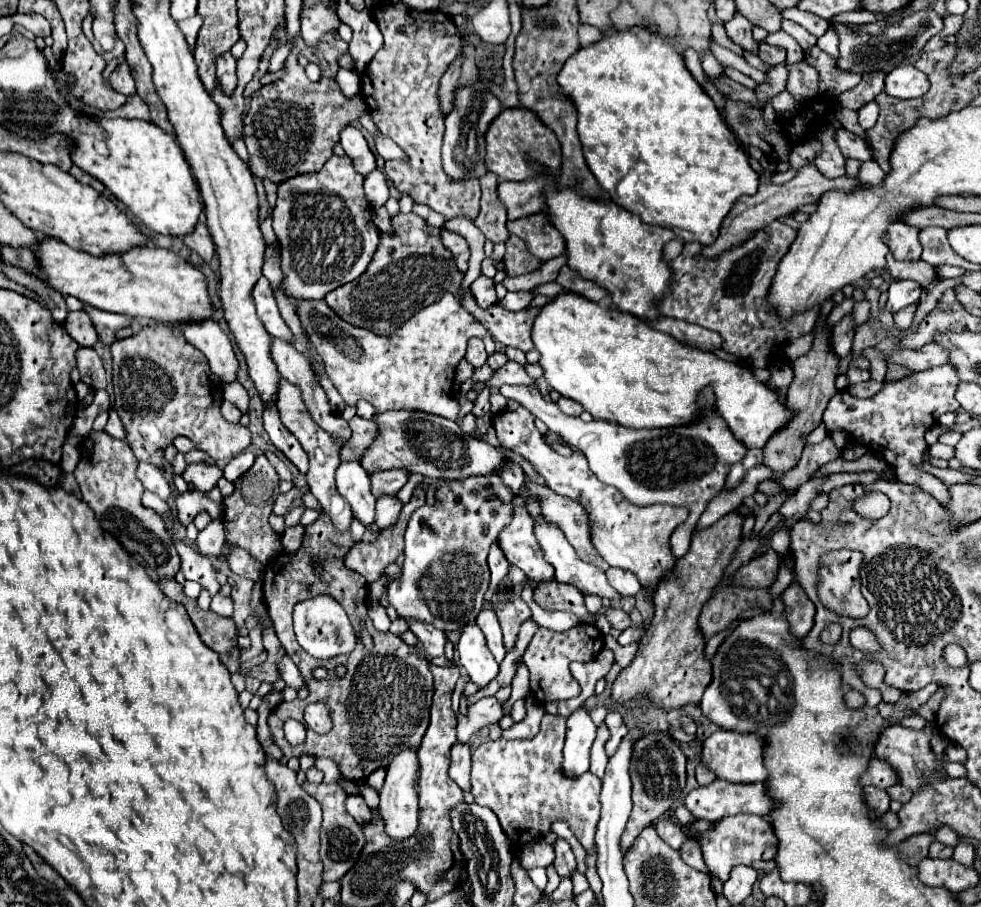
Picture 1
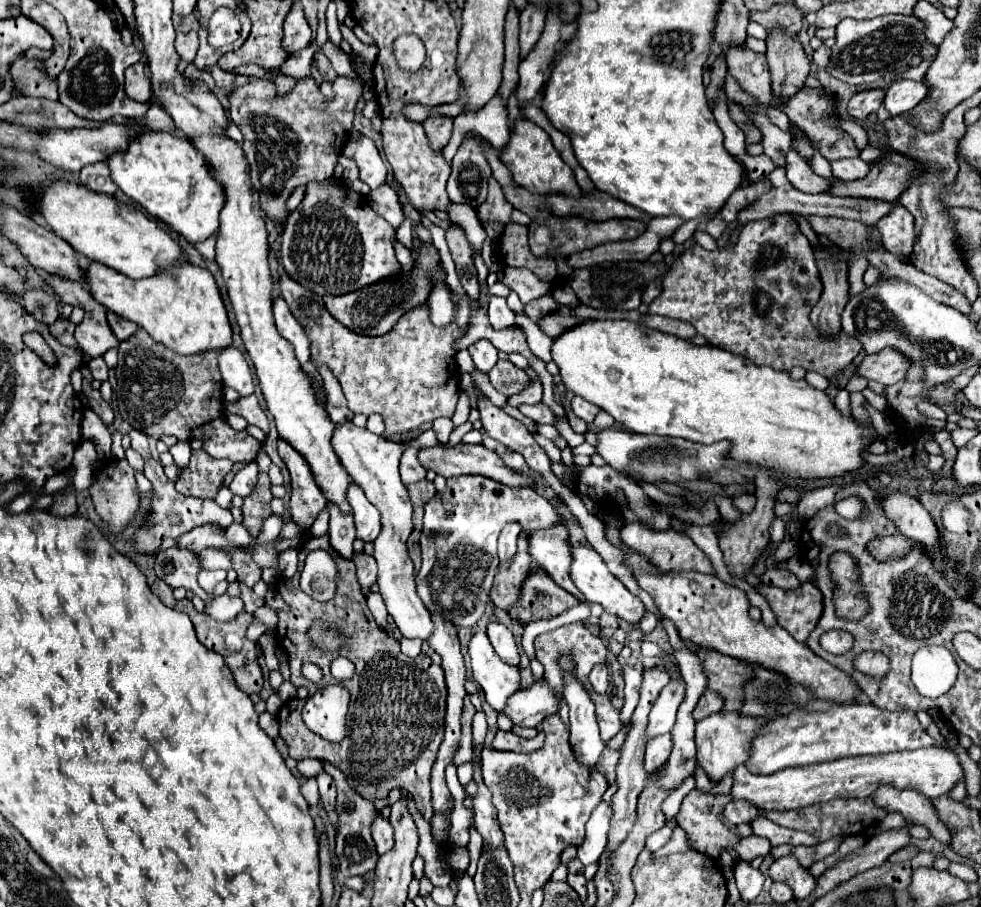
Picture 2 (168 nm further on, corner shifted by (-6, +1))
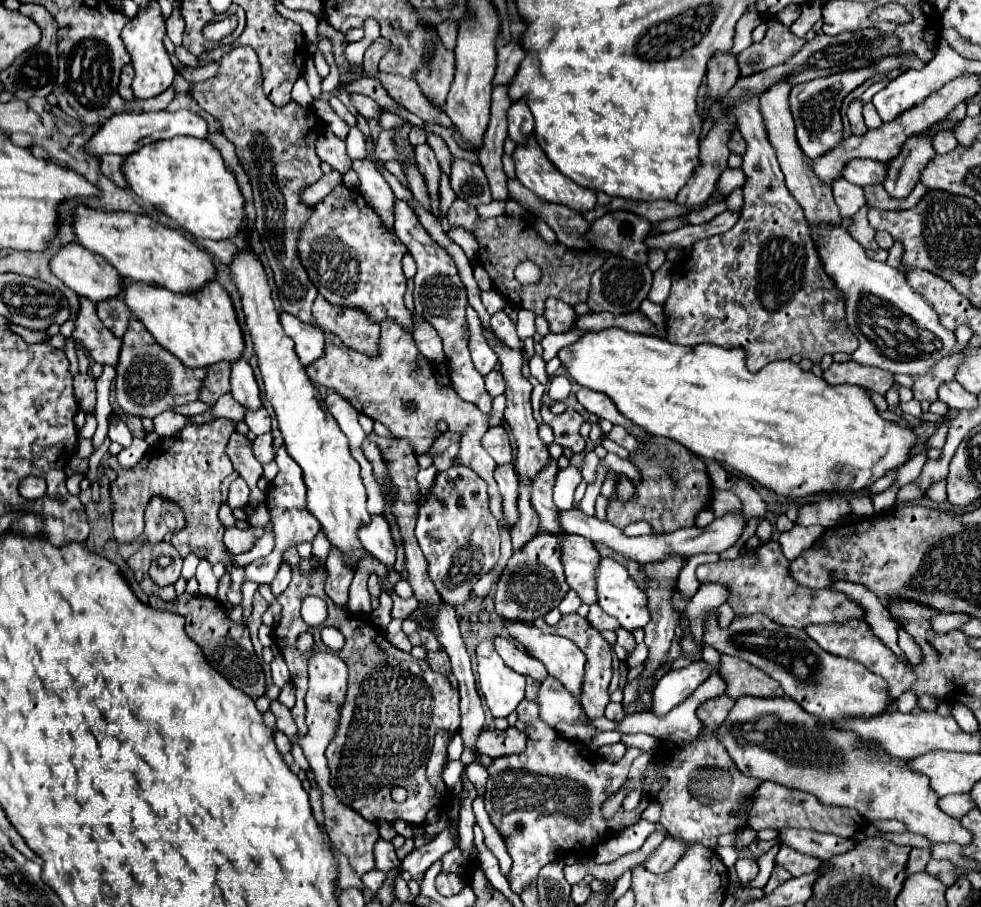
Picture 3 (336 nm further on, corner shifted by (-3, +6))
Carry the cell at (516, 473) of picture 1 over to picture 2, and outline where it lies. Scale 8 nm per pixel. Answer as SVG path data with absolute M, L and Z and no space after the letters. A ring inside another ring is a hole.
M484 436L484 442L482 442L482 444L488 446L490 450L496 450L496 452L500 454L500 458L506 462L506 466L510 466L510 468L514 468L514 470L520 470L520 472L522 472L522 468L526 468L526 460L524 460L520 454L510 452L510 450L508 450L506 446L502 446L500 442Z

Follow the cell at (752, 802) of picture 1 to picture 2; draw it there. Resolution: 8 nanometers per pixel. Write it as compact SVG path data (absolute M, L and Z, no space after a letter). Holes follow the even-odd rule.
M918 748L912 752L896 752L896 754L872 754L872 756L852 756L840 758L824 764L810 764L798 768L786 768L770 776L750 774L746 768L738 766L734 770L732 784L732 800L746 800L754 804L758 810L796 810L804 806L822 804L834 798L866 798L880 786L908 788L926 794L928 798L936 798L946 794L956 782L964 776L958 758L948 748Z

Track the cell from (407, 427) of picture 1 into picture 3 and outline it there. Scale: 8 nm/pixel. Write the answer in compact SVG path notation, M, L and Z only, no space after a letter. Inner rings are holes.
M553 459L551 465L549 465L545 471L541 471L541 473L535 477L535 481L529 485L533 507L535 507L537 513L539 513L539 531L549 533L549 535L565 533L565 531L559 527L559 521L557 521L559 509L557 509L555 503L553 503L555 477L557 477L557 461Z

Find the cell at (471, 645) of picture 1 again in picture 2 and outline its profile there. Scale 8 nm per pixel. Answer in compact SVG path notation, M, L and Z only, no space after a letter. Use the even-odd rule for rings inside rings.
M476 632L468 644L472 658L472 674L478 686L484 690L486 702L502 712L510 694L520 688L520 670L504 664L496 654L486 632Z

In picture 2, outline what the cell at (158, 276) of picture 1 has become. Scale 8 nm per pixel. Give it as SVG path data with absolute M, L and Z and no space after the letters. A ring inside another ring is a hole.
M90 262L84 268L86 288L92 298L120 318L136 322L156 342L172 348L178 354L198 354L204 350L222 350L232 344L232 330L222 304L214 276L190 262L178 262L170 268L160 268L152 278L128 278L110 266Z

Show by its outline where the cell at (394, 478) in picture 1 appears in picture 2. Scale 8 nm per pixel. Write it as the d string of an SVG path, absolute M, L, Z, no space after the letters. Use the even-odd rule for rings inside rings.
M408 448L402 454L402 460L400 460L400 476L402 476L404 486L414 484L414 482L418 482L418 480L422 480L426 476L426 470L418 462L416 454L418 454L418 448Z

